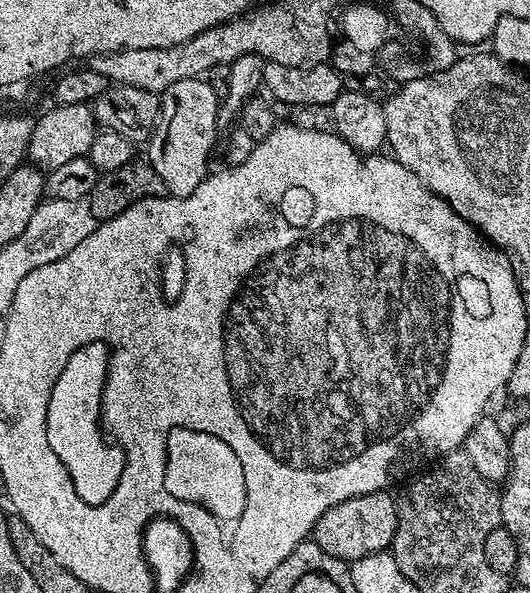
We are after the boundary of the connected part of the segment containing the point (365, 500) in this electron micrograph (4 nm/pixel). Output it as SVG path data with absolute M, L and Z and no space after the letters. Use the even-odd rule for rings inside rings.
M385 490L362 494L323 512L312 529L311 539L322 546L326 554L334 554L334 558L345 562L391 549L392 539L398 530L399 510L397 497L390 493L391 491Z

